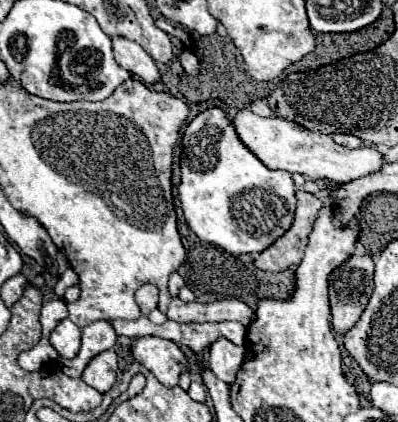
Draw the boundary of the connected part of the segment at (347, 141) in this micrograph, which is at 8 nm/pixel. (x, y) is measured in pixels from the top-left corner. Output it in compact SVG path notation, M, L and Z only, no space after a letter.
M333 134L333 140L335 140L337 144L341 144L341 146L347 146L347 148L359 148L359 146L361 146L361 140L351 134Z

